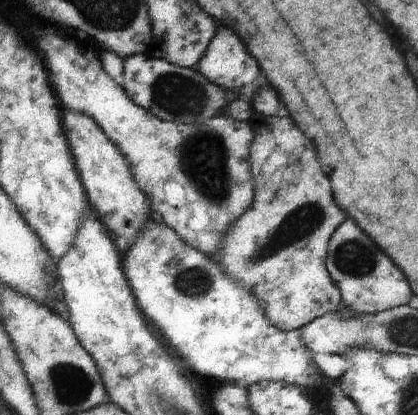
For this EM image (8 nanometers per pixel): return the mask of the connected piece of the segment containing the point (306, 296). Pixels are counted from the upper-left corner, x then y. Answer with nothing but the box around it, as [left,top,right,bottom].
[207,112,345,332]

